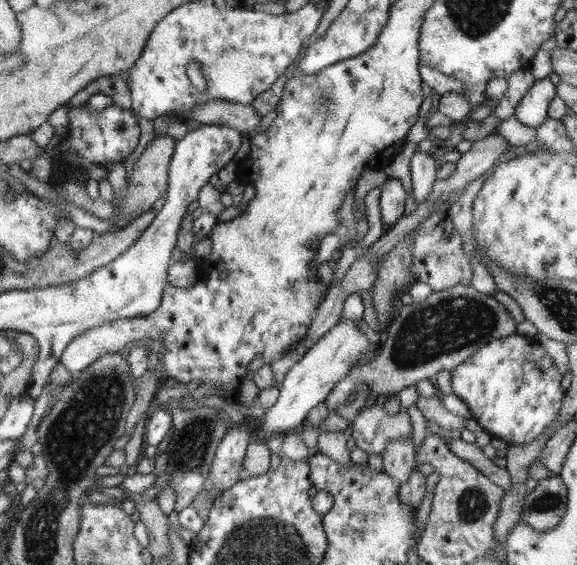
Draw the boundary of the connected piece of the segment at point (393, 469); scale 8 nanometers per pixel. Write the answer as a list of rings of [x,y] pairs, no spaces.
[[[392,439],[382,451],[383,467],[387,475],[393,476],[398,485],[405,483],[415,469],[416,451],[412,440]]]

